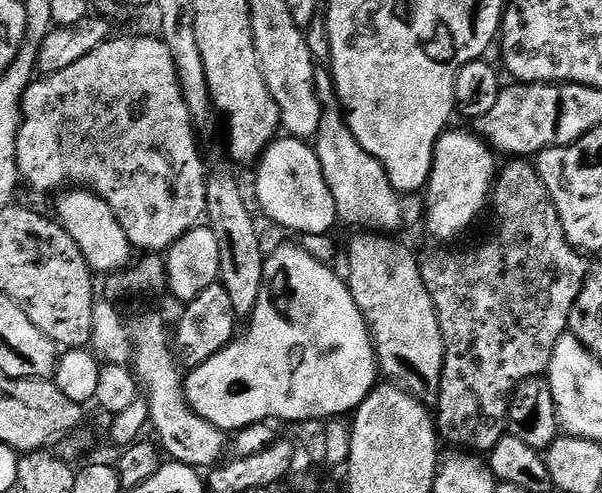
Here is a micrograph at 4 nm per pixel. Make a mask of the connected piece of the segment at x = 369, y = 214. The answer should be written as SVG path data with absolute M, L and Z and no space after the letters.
M322 68L314 73L317 98L321 102L322 114L320 126L314 139L317 160L321 164L321 173L328 183L329 192L336 202L339 219L345 224L358 226L360 230L380 234L392 234L403 225L402 201L399 193L388 180L387 172L376 158L356 140L346 122L345 113L338 101L333 75Z

